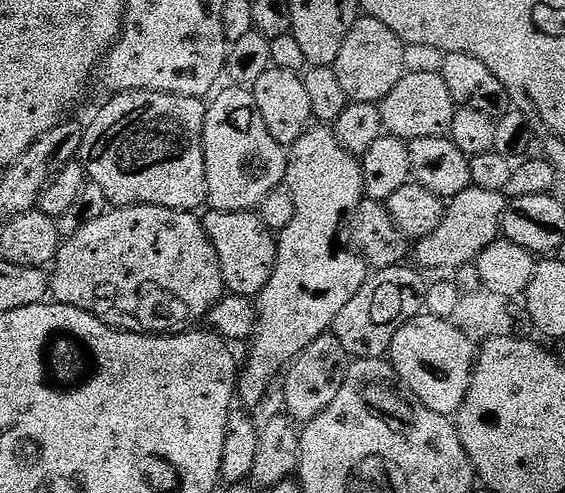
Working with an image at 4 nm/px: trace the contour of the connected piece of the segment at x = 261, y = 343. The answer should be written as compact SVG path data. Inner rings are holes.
M311 128L306 134L301 136L301 140L297 140L295 145L290 147L289 157L287 160L287 177L285 179L286 189L290 190L293 200L295 201L295 215L293 216L293 224L289 224L289 228L285 228L278 235L277 249L275 251L275 267L271 273L269 284L257 296L257 327L255 329L254 338L250 339L251 359L247 362L247 367L242 367L241 373L237 378L237 398L241 403L247 406L255 406L267 394L267 389L271 386L271 381L275 377L278 379L284 373L286 367L290 366L305 348L309 348L309 344L313 344L313 340L317 340L321 335L328 333L334 327L337 316L341 312L341 308L345 308L345 304L349 304L349 300L353 300L353 296L357 296L357 292L363 287L364 282L369 277L369 267L363 260L363 255L351 250L339 250L339 233L343 230L343 221L346 220L347 214L354 215L358 211L359 206L365 200L363 193L363 163L356 155L350 154L339 142L339 137L327 128Z

